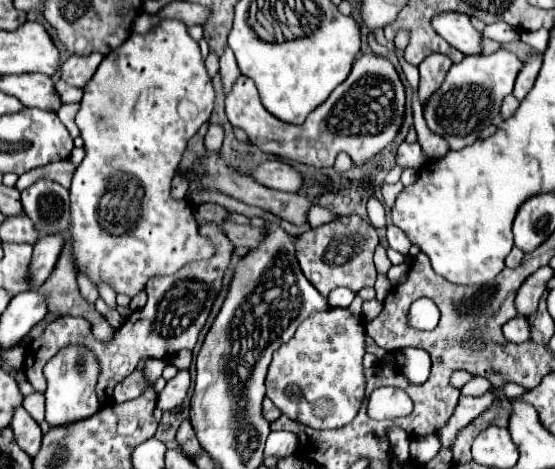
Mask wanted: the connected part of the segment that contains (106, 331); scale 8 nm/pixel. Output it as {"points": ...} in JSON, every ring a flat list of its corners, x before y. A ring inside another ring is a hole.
{"points":[[64,245,64,251,62,251,62,255,60,255,60,259,58,259,56,269,52,271,52,275,50,275,38,289,42,291,42,295,46,295,48,313,46,313,46,317,44,317,40,323,36,323,36,325,30,329,30,333,28,333,28,339,30,339,30,341,32,341,32,339,38,339,38,337,44,333,48,321,54,321,54,319,66,317,66,315,72,315,72,317,80,315,80,317,88,319,88,321,92,323,92,331,96,333,96,337,98,337,100,341,110,341,110,339,112,339,114,329,110,327,110,323,104,321,102,315,100,315,92,305,88,305,88,303,84,301,84,297,80,295,80,291,78,291,78,283,76,283,76,267,74,267,74,259,72,259,72,249,70,249,70,245]]}

